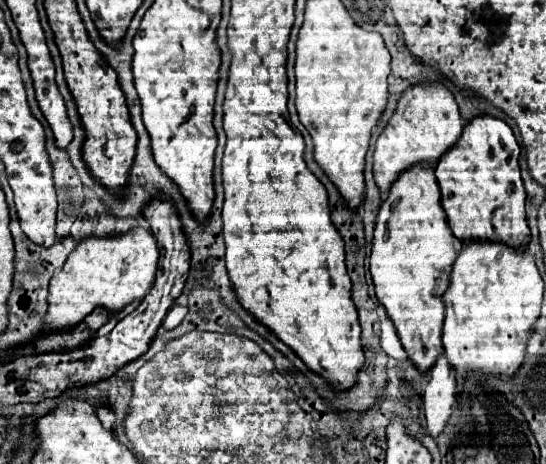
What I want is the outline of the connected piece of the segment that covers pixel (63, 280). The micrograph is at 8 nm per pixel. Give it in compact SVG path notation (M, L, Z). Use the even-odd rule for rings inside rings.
M131 228L125 234L87 236L75 244L61 272L53 274L49 284L49 310L45 328L65 330L79 324L97 306L121 312L135 300L139 302L151 288L157 272L159 248L151 230Z

